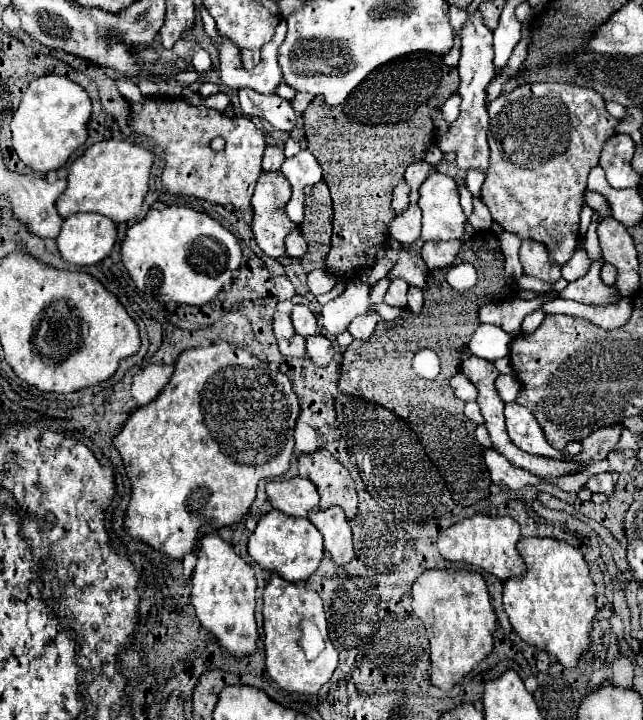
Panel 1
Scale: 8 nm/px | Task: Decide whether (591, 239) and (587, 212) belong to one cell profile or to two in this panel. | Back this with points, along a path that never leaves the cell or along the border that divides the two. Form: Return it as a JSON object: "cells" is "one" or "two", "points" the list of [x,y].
{"cells":"two","points":[[585,236],[586,233],[588,233],[588,227],[590,227],[590,223],[592,222],[592,215],[594,215],[594,210]]}

